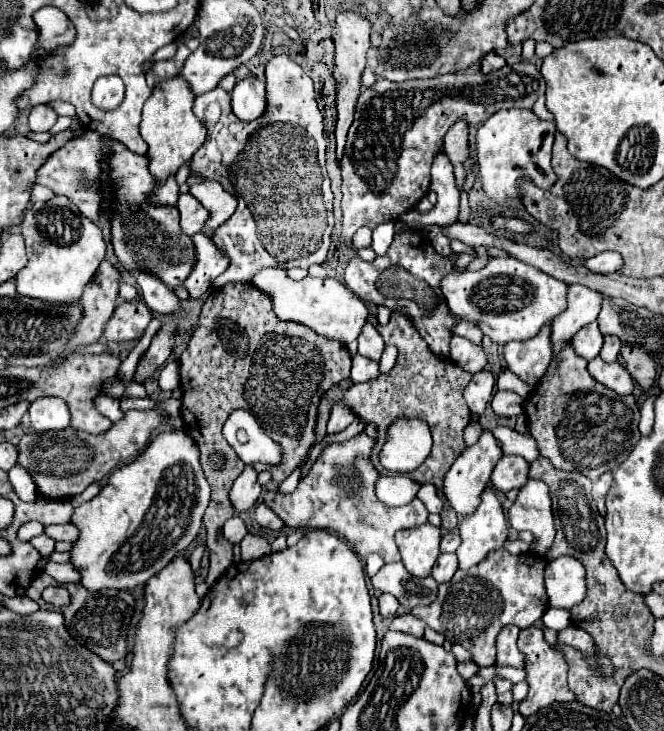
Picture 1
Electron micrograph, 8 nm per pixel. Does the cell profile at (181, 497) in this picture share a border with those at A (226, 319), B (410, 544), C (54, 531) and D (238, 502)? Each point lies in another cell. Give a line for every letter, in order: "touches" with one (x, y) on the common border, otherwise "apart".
A: touches (202, 471)
B: apart
C: touches (77, 528)
D: apart

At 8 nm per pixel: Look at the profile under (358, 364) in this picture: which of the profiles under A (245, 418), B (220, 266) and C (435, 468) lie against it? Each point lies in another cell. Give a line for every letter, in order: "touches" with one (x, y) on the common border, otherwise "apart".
A: apart
B: apart
C: touches (366, 380)

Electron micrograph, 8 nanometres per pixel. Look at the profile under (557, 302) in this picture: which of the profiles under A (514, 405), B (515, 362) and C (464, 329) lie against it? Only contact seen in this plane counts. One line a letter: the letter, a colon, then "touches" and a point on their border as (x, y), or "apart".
A: apart
B: touches (528, 338)
C: touches (474, 323)

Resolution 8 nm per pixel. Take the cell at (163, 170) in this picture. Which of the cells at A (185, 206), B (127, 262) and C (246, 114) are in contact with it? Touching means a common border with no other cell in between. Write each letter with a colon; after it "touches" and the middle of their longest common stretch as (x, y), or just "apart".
A: apart
B: touches (151, 171)
C: apart

